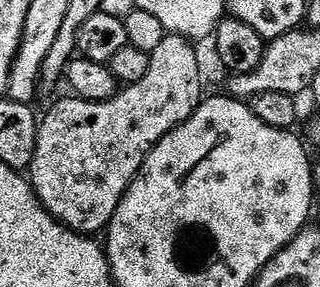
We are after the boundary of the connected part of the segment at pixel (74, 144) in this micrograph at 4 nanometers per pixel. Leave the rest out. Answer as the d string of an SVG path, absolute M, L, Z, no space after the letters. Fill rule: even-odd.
M165 33L162 44L158 44L158 48L154 48L154 52L148 56L148 71L146 76L142 76L142 80L138 80L133 86L124 86L117 93L116 97L106 100L105 102L88 102L84 98L75 96L67 96L61 102L53 101L52 107L48 110L48 115L39 119L40 127L38 128L38 140L34 148L34 160L30 167L30 181L32 190L38 196L38 200L44 209L52 213L52 217L57 222L61 222L63 226L68 226L74 232L85 236L96 236L107 231L108 221L114 216L114 212L118 208L118 204L122 200L122 196L128 191L128 186L136 179L137 172L142 168L142 164L146 160L146 156L158 144L158 140L162 140L162 136L166 136L174 128L178 128L185 122L192 113L196 111L196 107L200 105L205 97L204 78L200 75L200 58L196 55L197 47L189 42L187 38L180 38L177 34Z

